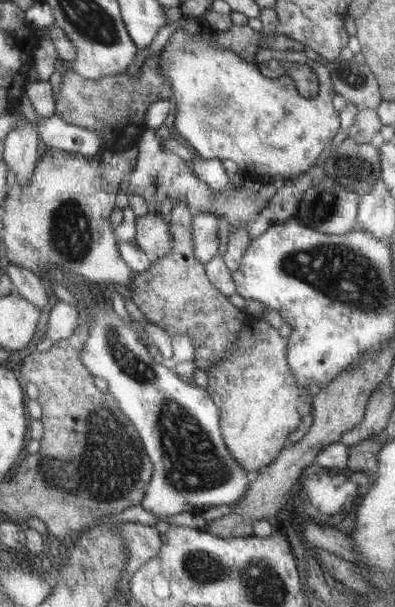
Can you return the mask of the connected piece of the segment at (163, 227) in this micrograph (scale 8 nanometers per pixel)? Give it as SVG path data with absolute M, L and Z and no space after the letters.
M159 213L138 216L135 230L135 244L150 256L151 261L171 251L173 233Z

